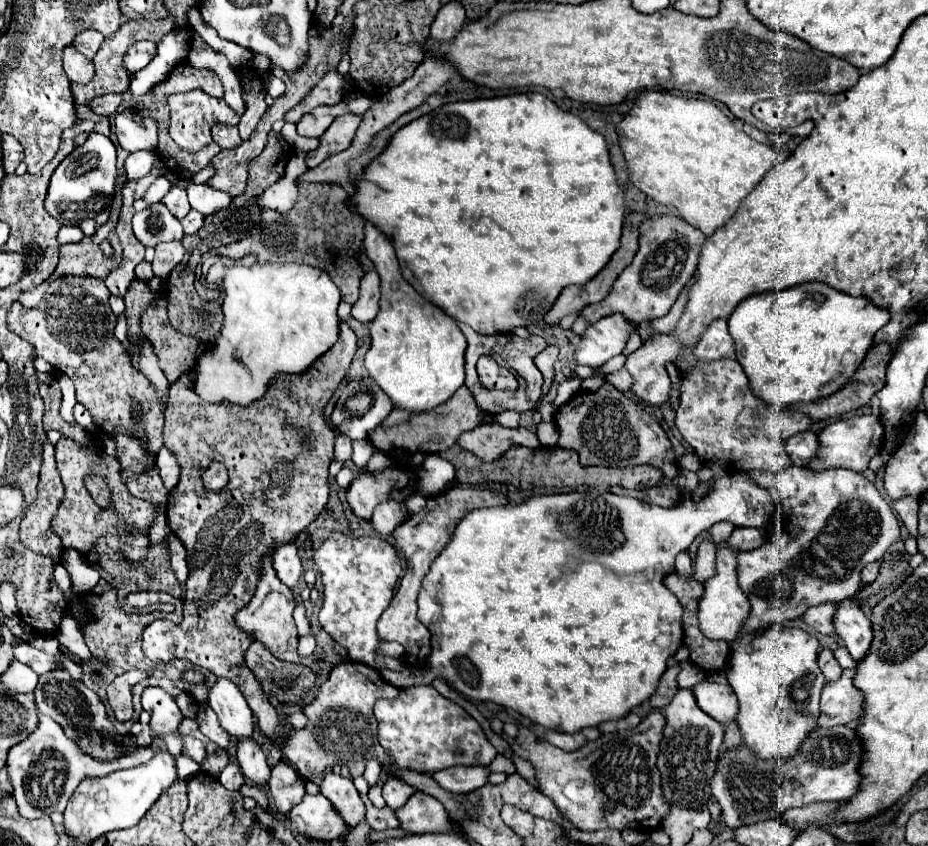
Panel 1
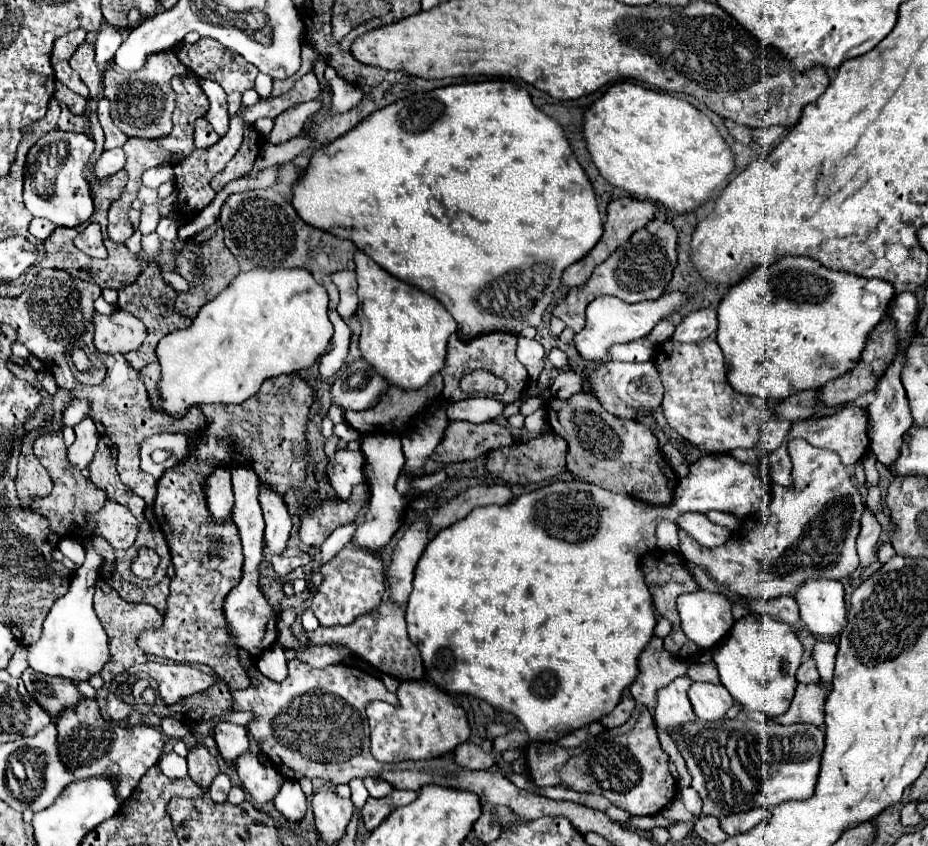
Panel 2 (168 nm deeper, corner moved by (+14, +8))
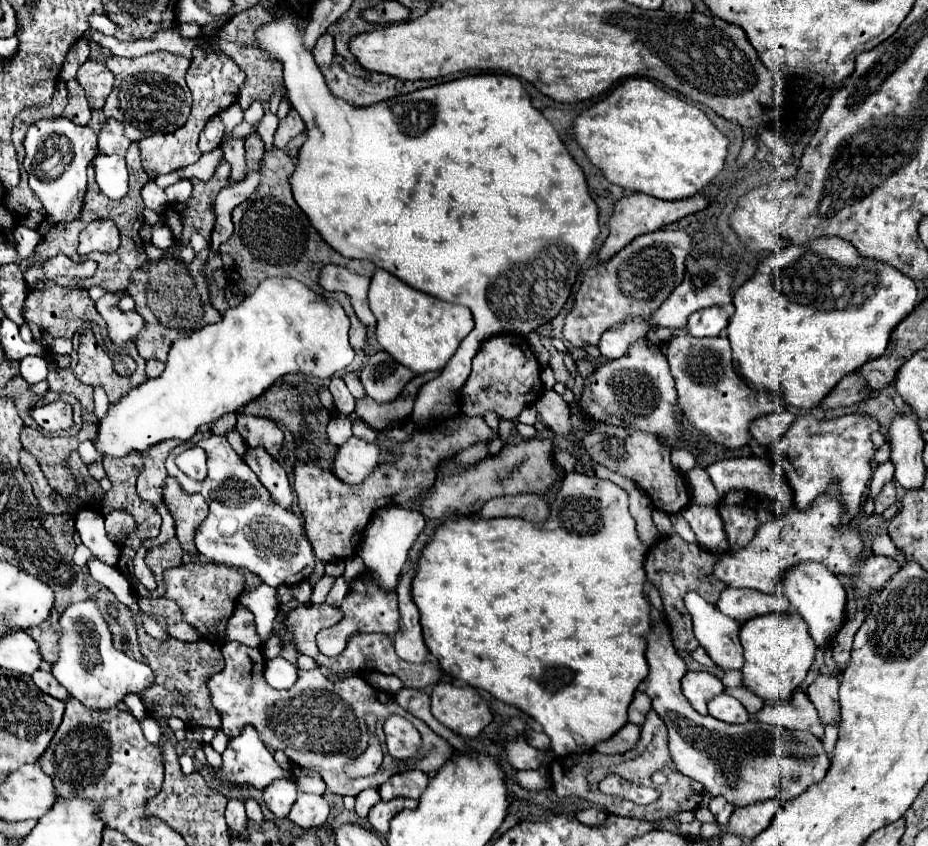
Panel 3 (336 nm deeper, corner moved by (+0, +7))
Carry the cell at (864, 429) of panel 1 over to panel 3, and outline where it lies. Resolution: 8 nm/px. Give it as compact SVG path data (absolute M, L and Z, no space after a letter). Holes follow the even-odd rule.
M799 415L787 429L787 435L771 445L773 455L777 457L793 487L795 507L807 509L819 495L827 493L831 483L837 483L841 503L845 507L841 525L847 525L851 519L855 519L871 479L871 459L875 455L871 433L877 429L877 419L867 415L843 415L831 421L817 421L813 415Z

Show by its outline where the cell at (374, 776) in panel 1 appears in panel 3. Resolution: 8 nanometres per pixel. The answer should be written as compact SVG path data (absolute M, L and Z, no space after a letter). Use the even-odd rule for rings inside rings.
M365 789L365 791L361 791L361 793L357 795L355 813L357 813L359 817L367 817L369 809L371 809L375 803L379 803L379 801L381 801L381 797L379 797L377 789Z

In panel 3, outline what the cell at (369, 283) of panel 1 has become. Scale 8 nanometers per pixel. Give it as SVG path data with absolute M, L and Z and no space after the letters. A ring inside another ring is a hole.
M325 265L323 271L319 273L319 285L323 285L323 289L327 291L341 291L349 297L357 317L369 325L375 327L375 315L369 309L367 303L367 291L369 291L369 279L349 273L345 267L339 265Z

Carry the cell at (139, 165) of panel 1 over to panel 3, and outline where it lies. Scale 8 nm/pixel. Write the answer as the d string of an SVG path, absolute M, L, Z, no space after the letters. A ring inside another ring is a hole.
M97 153L93 159L99 189L111 199L123 199L127 193L127 167L125 157Z

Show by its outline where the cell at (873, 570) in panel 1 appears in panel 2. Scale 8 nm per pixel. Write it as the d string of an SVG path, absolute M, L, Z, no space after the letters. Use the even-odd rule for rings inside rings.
M867 508L861 518L861 534L857 538L857 554L861 566L871 566L877 562L877 542L881 538L881 526L873 512Z

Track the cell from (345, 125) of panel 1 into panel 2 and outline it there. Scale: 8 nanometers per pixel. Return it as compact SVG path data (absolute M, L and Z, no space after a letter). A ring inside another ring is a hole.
M301 134L297 138L291 138L289 142L283 142L283 144L265 144L259 158L255 160L255 166L253 170L249 172L251 174L257 174L261 172L263 168L267 166L273 166L273 164L285 164L285 162L293 162L301 152L305 152L309 146L311 146L313 138L307 136L307 134Z

